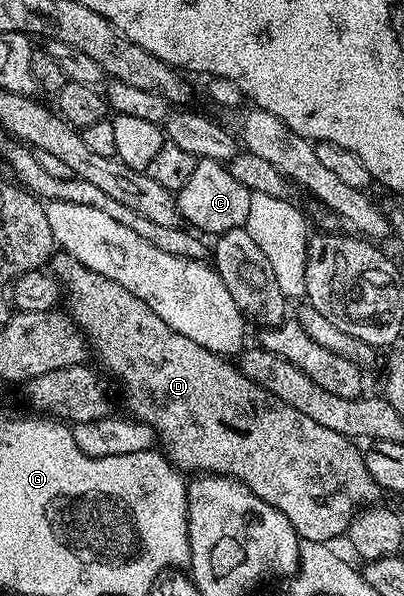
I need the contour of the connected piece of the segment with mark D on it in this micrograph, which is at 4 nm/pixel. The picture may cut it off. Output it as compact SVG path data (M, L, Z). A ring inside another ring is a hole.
M64 252L54 253L51 259L51 274L57 279L63 291L63 306L67 314L72 318L73 323L81 329L85 335L86 342L89 343L92 353L97 354L96 365L104 371L110 379L117 378L117 382L121 385L121 390L125 393L125 406L130 415L138 422L145 422L157 434L160 445L163 447L163 453L178 470L188 472L188 470L197 470L201 474L220 474L236 478L247 488L251 488L251 492L255 492L255 496L259 496L267 504L271 504L279 512L283 512L283 516L287 516L287 520L291 520L291 524L295 528L298 538L307 542L324 542L332 543L332 538L337 538L346 533L351 523L353 523L353 515L358 513L362 504L373 504L378 501L379 488L375 484L375 480L371 480L371 476L367 472L367 464L365 463L365 455L359 449L356 450L354 443L342 436L339 432L331 432L331 428L323 428L323 424L319 424L315 420L311 420L311 416L303 416L303 412L299 412L299 408L291 408L291 404L287 404L283 400L279 400L279 396L275 396L271 392L267 392L267 388L263 388L255 382L253 378L249 378L241 371L240 365L234 364L228 357L221 357L218 354L212 354L207 348L200 347L194 341L189 340L186 336L180 335L179 332L173 331L167 324L163 322L143 302L139 297L132 295L131 292L123 288L122 284L117 284L113 280L109 280L106 276L101 276L95 271L88 270L83 263Z

